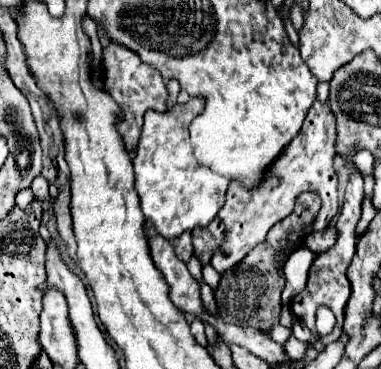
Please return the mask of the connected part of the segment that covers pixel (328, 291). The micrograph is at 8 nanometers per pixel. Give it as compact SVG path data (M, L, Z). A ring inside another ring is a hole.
M355 170L351 176L349 176L349 184L347 184L347 190L345 190L345 200L343 200L343 208L341 208L341 216L335 224L337 228L337 242L335 246L331 246L327 252L321 252L315 256L313 264L311 264L311 270L309 270L309 278L307 278L307 286L303 292L299 292L293 300L291 300L291 310L293 314L313 332L317 334L315 330L315 310L317 306L321 304L327 304L329 308L333 308L333 312L337 314L337 326L331 334L327 336L321 336L319 342L321 344L329 344L329 342L335 342L341 332L343 332L343 322L345 322L345 304L349 302L349 296L351 296L351 288L349 288L349 280L347 280L347 268L351 264L351 258L355 254L355 244L357 244L357 236L355 236L355 224L361 216L361 202L363 202L363 176Z

